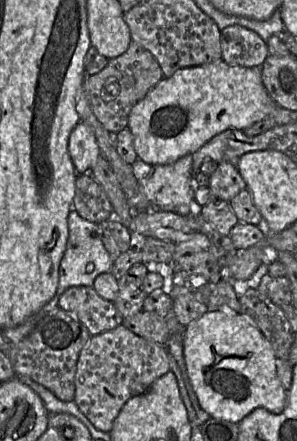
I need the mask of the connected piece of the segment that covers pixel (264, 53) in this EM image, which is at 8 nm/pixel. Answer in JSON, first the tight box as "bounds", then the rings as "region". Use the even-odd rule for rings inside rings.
{"bounds":[220,25,270,67],"region":[[[239,25],[220,31],[221,60],[230,66],[258,67],[270,55],[266,42],[255,32]]]}

